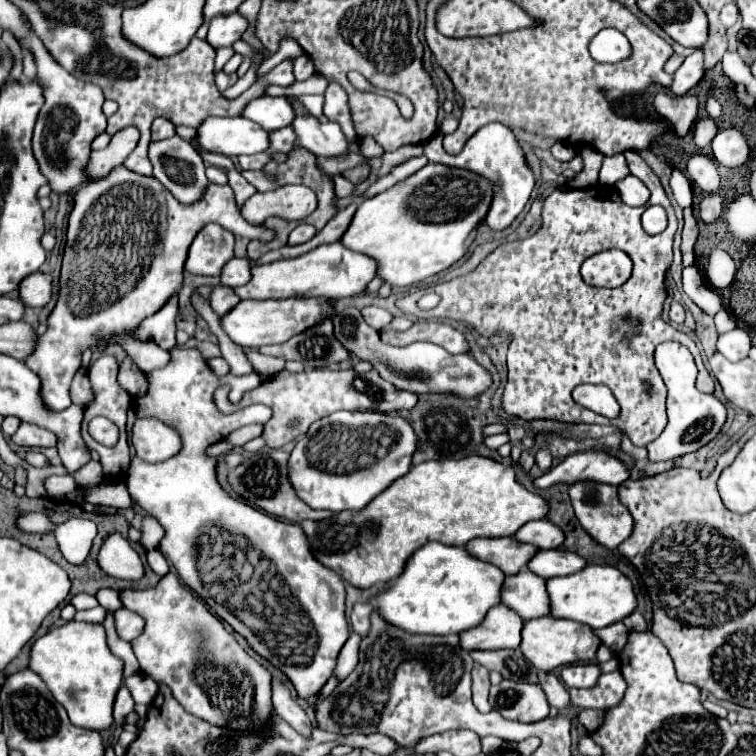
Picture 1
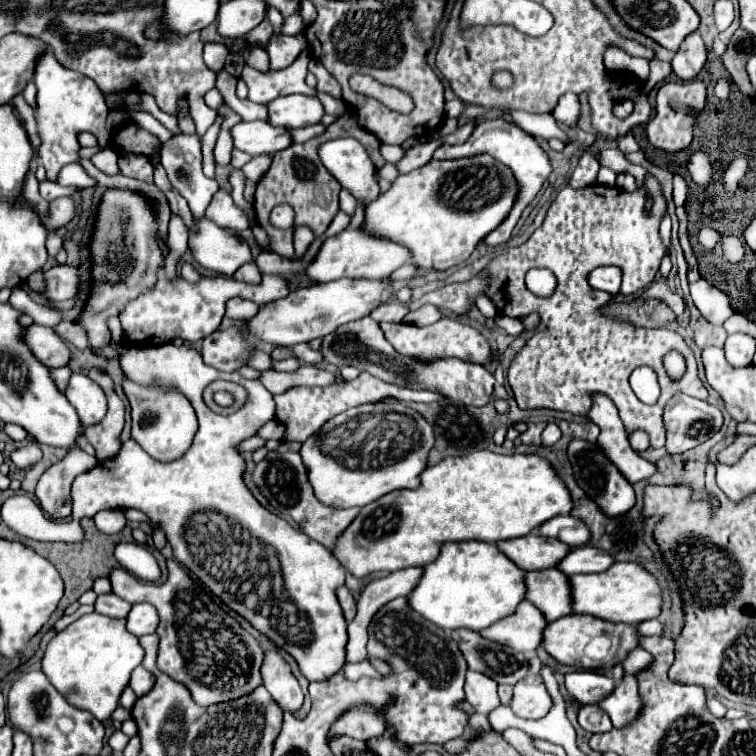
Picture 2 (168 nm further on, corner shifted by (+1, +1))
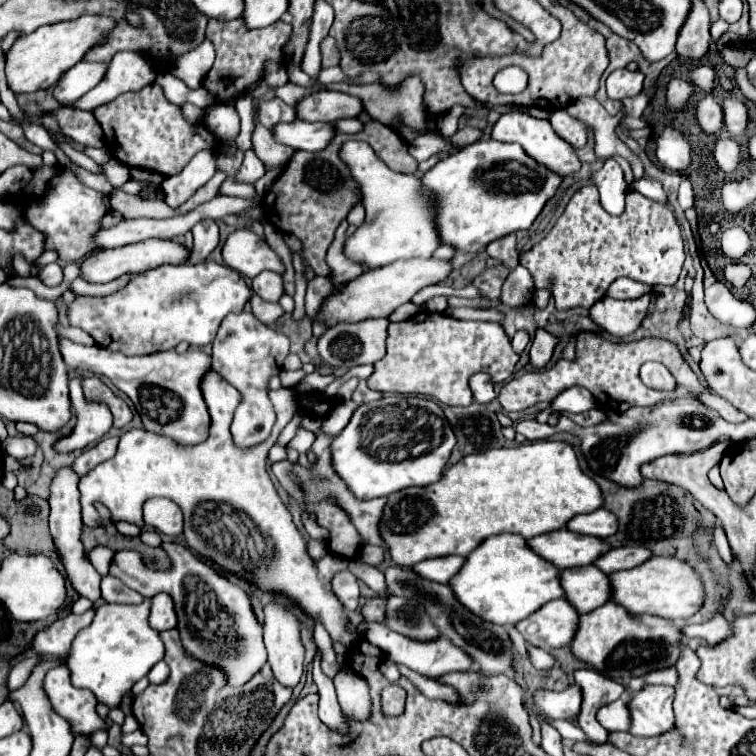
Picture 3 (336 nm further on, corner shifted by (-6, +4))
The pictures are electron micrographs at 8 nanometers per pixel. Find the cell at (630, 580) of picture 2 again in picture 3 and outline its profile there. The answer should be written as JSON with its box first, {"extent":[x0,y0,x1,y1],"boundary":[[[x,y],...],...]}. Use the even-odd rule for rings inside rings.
{"extent":[609,557,703,621],"boundary":[[[651,557],[633,569],[611,573],[609,585],[611,585],[611,601],[625,607],[631,615],[655,615],[671,621],[685,621],[693,613],[697,613],[699,607],[703,605],[703,587],[699,577],[693,573],[693,569],[687,563],[675,557]]]}

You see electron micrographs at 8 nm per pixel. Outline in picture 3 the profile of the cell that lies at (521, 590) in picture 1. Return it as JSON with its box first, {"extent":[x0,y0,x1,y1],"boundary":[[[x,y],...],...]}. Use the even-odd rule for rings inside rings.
{"extent":[559,567,611,613],"boundary":[[[573,567],[559,573],[565,599],[577,609],[577,613],[589,613],[611,599],[611,587],[607,575],[597,567]]]}

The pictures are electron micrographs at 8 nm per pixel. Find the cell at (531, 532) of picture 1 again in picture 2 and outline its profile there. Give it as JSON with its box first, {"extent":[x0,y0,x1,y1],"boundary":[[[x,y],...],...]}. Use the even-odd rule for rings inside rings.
{"extent":[538,514,590,546],"boundary":[[[570,514],[552,518],[546,522],[546,526],[540,526],[538,530],[542,536],[558,538],[558,540],[566,542],[568,546],[584,546],[584,544],[588,544],[588,540],[584,540],[584,538],[590,538],[588,526],[580,518],[574,518]]]}

